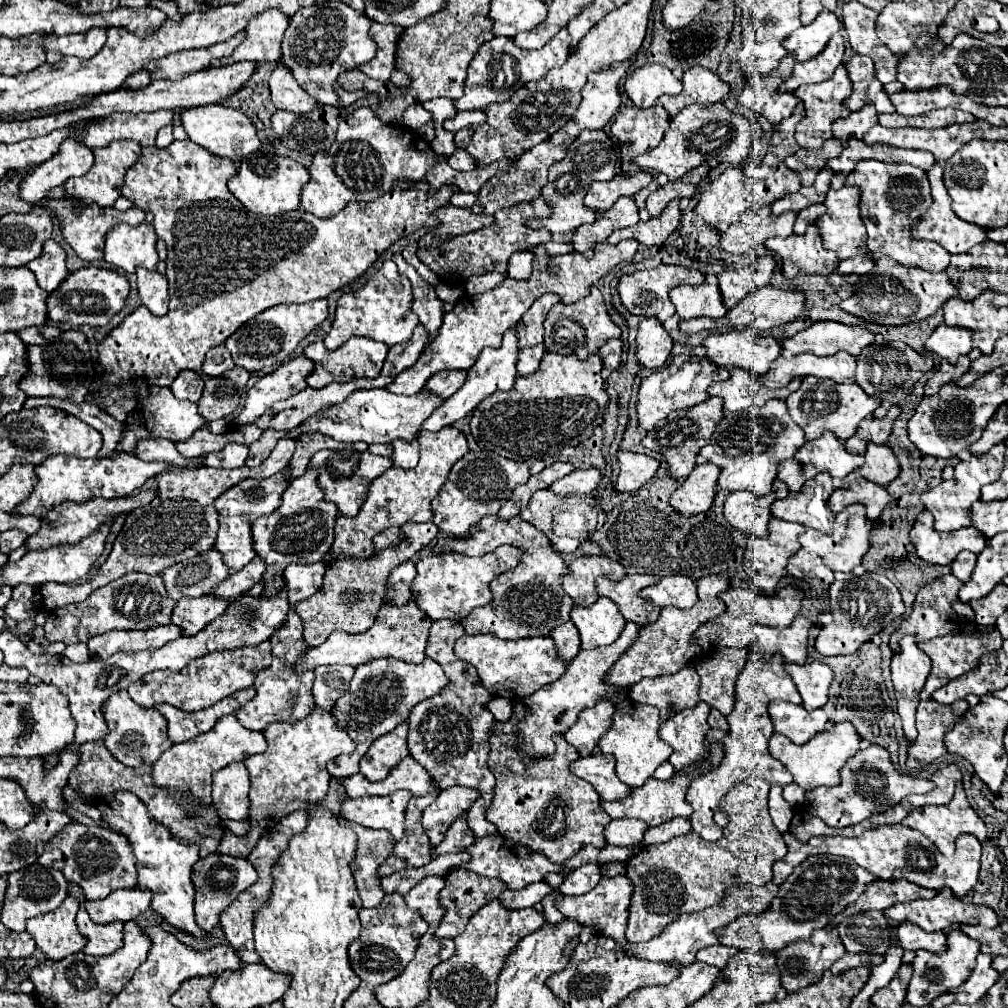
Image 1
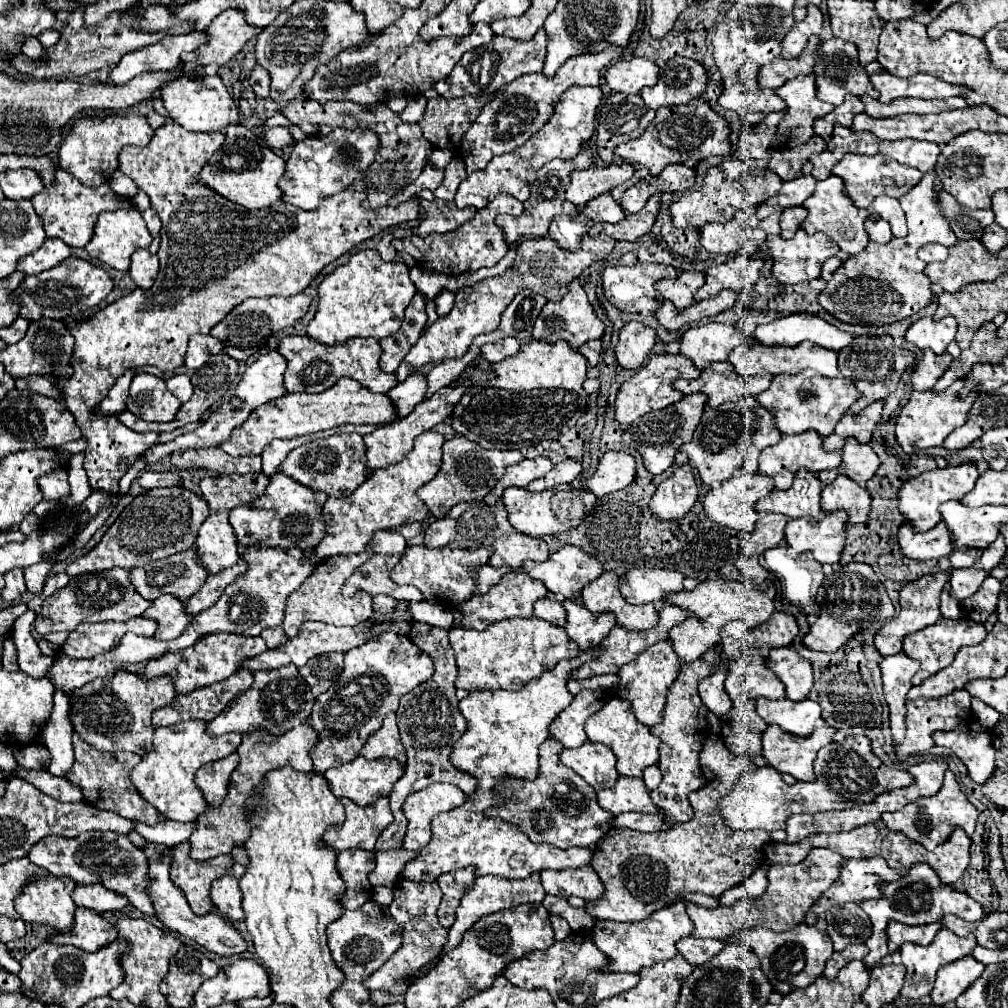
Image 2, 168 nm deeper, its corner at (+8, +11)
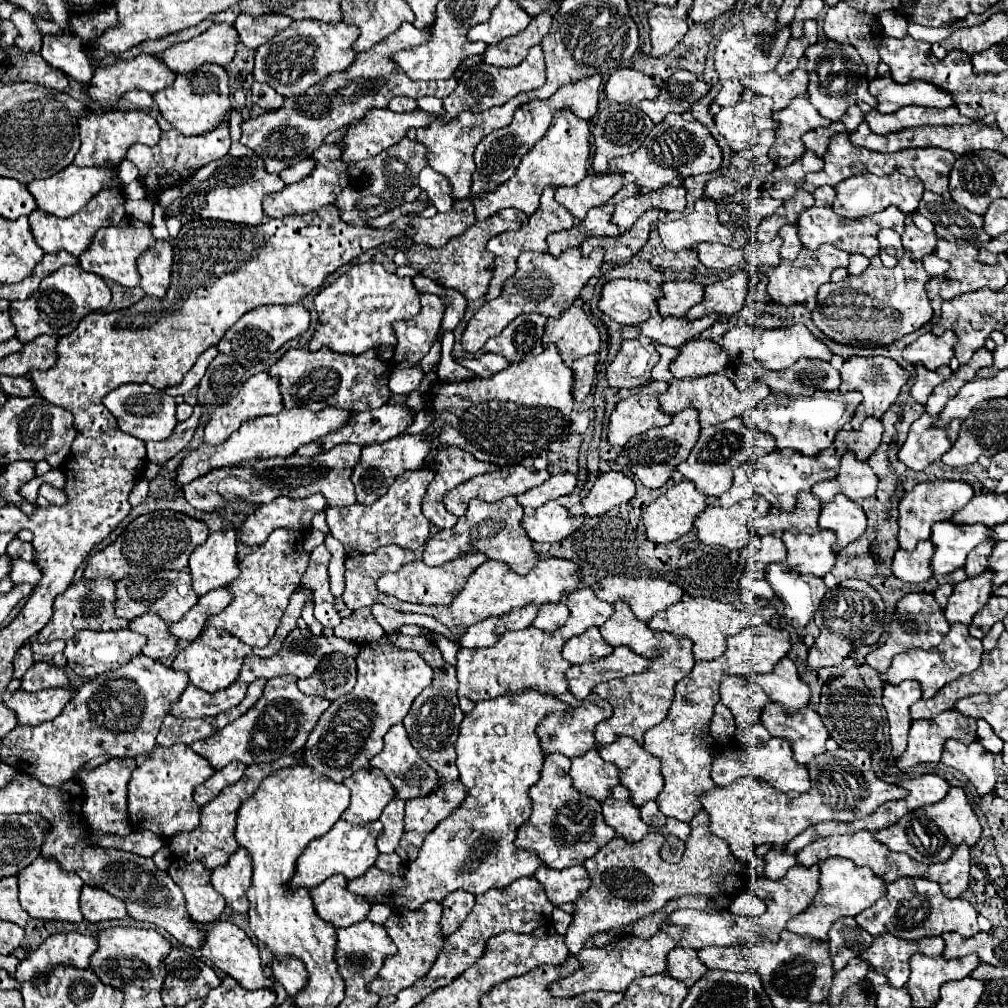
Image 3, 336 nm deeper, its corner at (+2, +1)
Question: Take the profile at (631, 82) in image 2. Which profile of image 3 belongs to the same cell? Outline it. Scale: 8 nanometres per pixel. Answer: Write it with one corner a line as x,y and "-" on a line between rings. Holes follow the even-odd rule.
630,68
616,70
606,86
604,94
610,102
618,104
638,104
642,100
652,100
658,94
658,86
654,86
652,78

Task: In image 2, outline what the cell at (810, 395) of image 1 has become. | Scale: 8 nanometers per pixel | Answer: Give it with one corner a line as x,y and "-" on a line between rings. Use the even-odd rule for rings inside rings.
804,370
798,374
778,374
770,388
760,392
756,400
774,412
776,426
782,430
782,434
802,434
806,430
816,430
822,436
830,436
836,422
860,396
862,394
856,390
850,378
826,378
814,374
814,370

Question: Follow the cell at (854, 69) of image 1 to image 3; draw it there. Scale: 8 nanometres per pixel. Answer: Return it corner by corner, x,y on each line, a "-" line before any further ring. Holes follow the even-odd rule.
824,40
824,42
818,42
810,48
806,48
804,58
808,60
808,78
810,78
808,96
810,96
810,102
830,122
840,120
844,110
854,102
862,100
870,106
878,104
878,100
872,98
870,92
868,92
866,68
864,68
864,62
860,60
860,54
856,52
856,48
852,48
848,44

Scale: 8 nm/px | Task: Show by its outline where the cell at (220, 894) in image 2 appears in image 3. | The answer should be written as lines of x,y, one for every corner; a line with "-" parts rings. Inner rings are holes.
238,848
228,864
216,868
212,872
212,886
226,898
226,904
234,912
248,910
246,890
252,884
252,858
244,848

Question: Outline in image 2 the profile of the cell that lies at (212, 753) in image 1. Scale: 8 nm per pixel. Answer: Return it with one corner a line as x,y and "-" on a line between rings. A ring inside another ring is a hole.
186,720
170,728
156,728
154,748
150,754
142,756
142,762
130,774
136,790
170,820
192,822
206,810
208,802
194,782
198,768
206,762
226,758
228,754
236,752
242,742
242,734
238,732
210,736
206,726
208,722
202,720

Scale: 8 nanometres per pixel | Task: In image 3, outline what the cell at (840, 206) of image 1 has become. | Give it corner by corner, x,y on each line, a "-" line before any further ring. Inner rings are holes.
824,185
819,187
813,193
815,199
815,205
812,208
806,208
800,216
798,216
798,236
802,240
802,244
806,248
818,248
820,244
832,244
848,254
862,254
866,258
872,258
880,252
880,242
878,242
878,232
886,226
886,228
896,228
900,226
900,222
904,224
904,218
906,214
898,214
900,210
896,206
890,206
886,208
884,212
880,214
872,214
872,218
860,218
860,219
846,219
842,216
838,216
830,204
827,205
827,201
833,203
836,198
836,189
830,185

